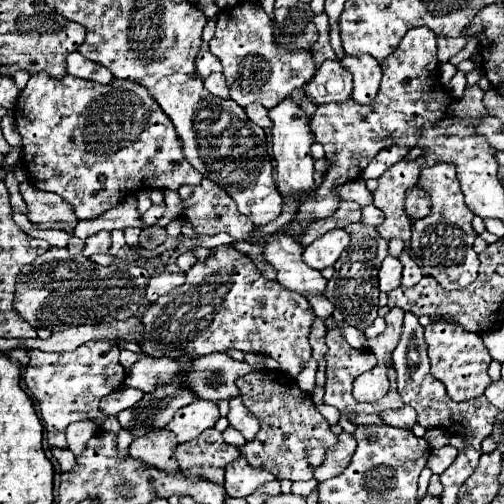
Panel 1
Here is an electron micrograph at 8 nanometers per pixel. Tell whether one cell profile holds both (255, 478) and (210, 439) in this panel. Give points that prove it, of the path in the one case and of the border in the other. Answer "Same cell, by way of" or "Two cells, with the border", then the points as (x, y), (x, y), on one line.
Two cells, with the border (223, 485), (225, 477), (225, 468), (231, 462), (234, 462), (235, 460), (237, 460), (237, 458), (240, 458), (242, 455)

